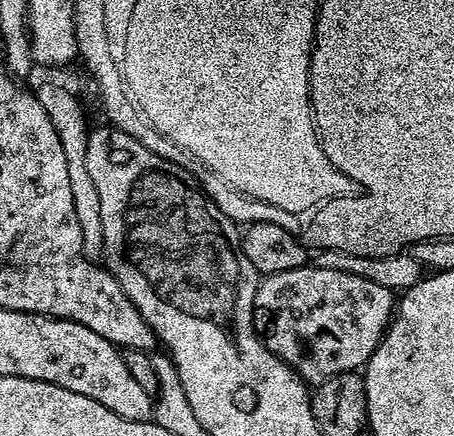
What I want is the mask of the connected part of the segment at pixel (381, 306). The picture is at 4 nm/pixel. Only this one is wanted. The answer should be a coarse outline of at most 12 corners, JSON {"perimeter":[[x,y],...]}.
{"perimeter":[[315,265],[263,276],[252,323],[309,385],[359,372],[394,293]]}

